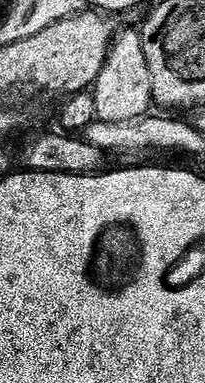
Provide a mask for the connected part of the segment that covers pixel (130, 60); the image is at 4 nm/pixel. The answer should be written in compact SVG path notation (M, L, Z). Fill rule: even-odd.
M136 29L125 30L116 35L113 45L109 47L109 55L103 64L103 72L99 72L96 82L91 87L95 100L95 112L99 122L126 122L146 117L150 113L149 106L154 105L151 88L151 68L147 68L147 56L143 56L143 44L140 33Z

